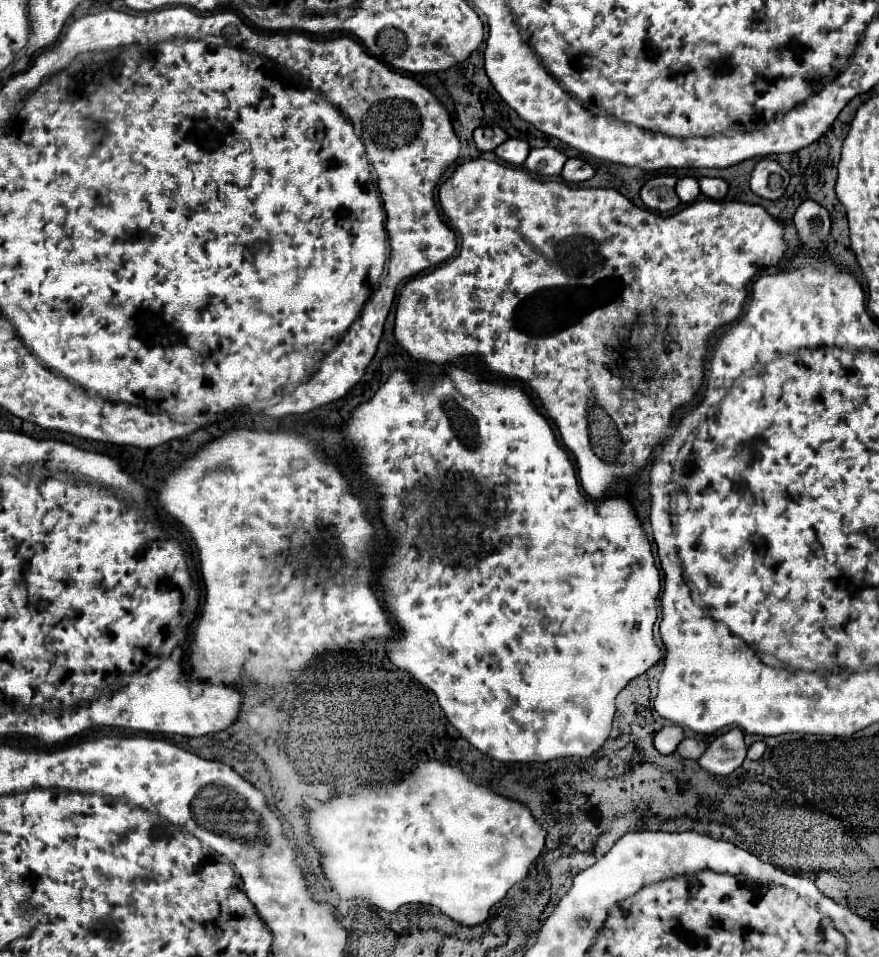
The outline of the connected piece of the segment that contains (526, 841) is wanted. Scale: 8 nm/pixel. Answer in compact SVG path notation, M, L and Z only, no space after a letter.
M420 762L418 768L412 774L408 774L402 782L380 782L376 788L362 788L356 796L342 794L342 796L330 798L324 804L316 802L316 800L308 800L306 806L310 810L308 828L310 828L310 834L314 838L314 846L324 854L322 856L324 874L334 884L334 890L342 898L366 898L376 908L384 908L388 912L394 912L404 904L432 904L432 906L440 908L442 914L450 916L454 922L460 922L464 926L482 924L488 918L490 908L494 904L498 904L516 882L526 878L528 868L542 852L544 838L546 838L546 832L536 824L536 820L532 818L530 810L524 804L514 802L510 798L504 798L486 786L478 786L458 766L440 764L440 762Z

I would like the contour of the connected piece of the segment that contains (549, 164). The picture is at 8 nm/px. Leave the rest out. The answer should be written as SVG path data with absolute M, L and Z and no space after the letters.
M534 148L530 150L524 168L542 176L556 176L562 172L562 166L566 164L566 156L554 148Z

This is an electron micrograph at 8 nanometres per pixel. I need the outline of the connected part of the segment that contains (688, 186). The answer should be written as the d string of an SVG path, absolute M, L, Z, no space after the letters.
M680 178L678 184L676 184L676 194L684 204L694 202L698 198L698 194L700 194L698 180L696 178Z

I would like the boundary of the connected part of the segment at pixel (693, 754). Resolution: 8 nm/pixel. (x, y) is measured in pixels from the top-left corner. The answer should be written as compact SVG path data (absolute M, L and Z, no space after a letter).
M684 738L680 744L678 744L678 754L682 758L690 758L690 760L698 760L706 750L706 742L704 740L698 740L698 738Z

